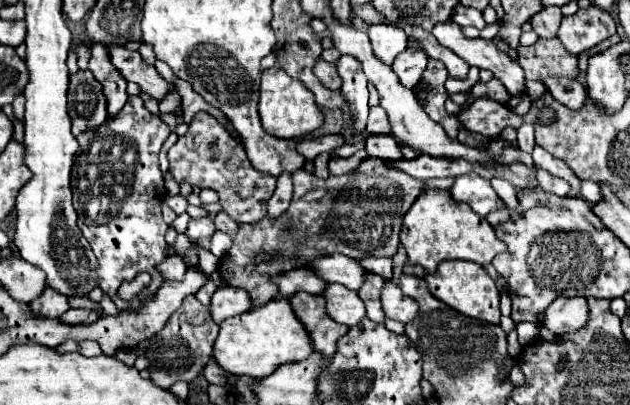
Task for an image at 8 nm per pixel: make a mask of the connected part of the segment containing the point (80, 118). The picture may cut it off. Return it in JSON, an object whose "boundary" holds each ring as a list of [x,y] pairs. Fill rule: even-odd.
{"boundary":[[[77,71],[69,83],[69,115],[73,123],[73,135],[99,127],[107,121],[107,99],[101,91],[101,83],[91,71]]]}

